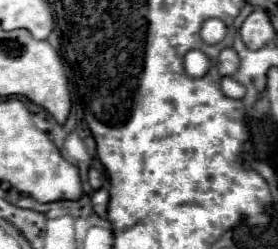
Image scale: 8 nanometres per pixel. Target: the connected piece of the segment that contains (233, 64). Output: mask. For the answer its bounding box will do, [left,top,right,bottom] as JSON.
[217,47,239,77]

